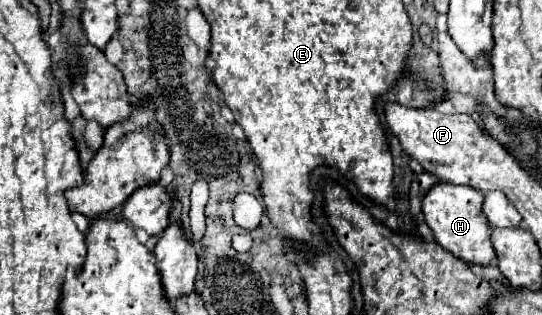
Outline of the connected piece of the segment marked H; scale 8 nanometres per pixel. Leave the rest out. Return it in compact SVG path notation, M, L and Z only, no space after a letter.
M438 182L422 200L422 212L426 224L430 226L436 242L452 252L456 258L468 264L488 264L496 252L490 244L490 224L482 212L484 194L472 186L456 186L448 182Z

